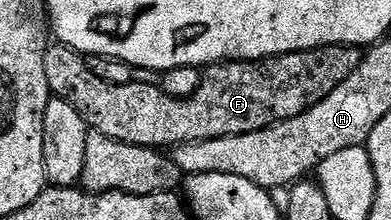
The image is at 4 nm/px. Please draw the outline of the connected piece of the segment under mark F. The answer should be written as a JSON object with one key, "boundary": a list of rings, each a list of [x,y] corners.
{"boundary":[[[53,45],[50,46],[49,50],[45,52],[45,60],[43,61],[43,69],[47,69],[47,85],[49,86],[50,92],[56,98],[62,99],[63,101],[67,101],[67,105],[71,105],[75,110],[79,113],[79,117],[83,117],[83,121],[89,124],[90,128],[94,131],[98,131],[99,133],[103,133],[107,137],[111,137],[115,141],[123,141],[124,143],[133,143],[136,147],[151,147],[154,149],[172,149],[183,143],[194,143],[195,141],[207,141],[208,139],[214,139],[215,137],[231,137],[232,135],[242,135],[243,133],[255,133],[259,129],[263,129],[264,127],[270,127],[271,125],[275,125],[276,123],[281,123],[285,119],[290,119],[291,117],[299,117],[299,113],[303,113],[307,109],[311,109],[316,105],[319,101],[323,101],[323,97],[327,97],[334,89],[336,89],[339,85],[343,85],[343,81],[347,81],[347,77],[351,77],[351,73],[355,73],[355,69],[361,63],[362,52],[358,50],[356,47],[343,47],[340,45],[334,45],[332,47],[316,47],[315,49],[311,49],[310,51],[296,51],[295,53],[287,53],[286,55],[272,55],[270,59],[247,59],[244,61],[230,61],[228,63],[215,63],[212,64],[204,70],[201,71],[201,83],[198,85],[198,88],[195,89],[193,95],[191,96],[183,96],[183,98],[179,98],[177,96],[169,96],[161,90],[160,87],[152,87],[151,85],[145,84],[137,84],[137,83],[128,83],[127,85],[111,85],[110,83],[104,83],[103,81],[99,81],[99,77],[95,77],[95,73],[91,73],[91,69],[87,69],[87,65],[85,64],[86,56],[82,55],[80,51],[75,51],[71,47],[66,47],[64,45]]]}

